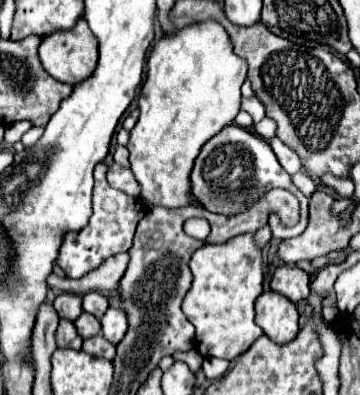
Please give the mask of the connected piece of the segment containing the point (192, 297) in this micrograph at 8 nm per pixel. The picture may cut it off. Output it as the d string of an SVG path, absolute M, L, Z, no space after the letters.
M244 234L236 236L224 244L204 244L190 262L190 270L194 274L192 288L188 290L182 310L186 318L194 324L196 328L196 350L206 358L224 358L224 360L234 360L240 354L244 354L256 338L260 338L264 332L260 326L254 322L254 300L262 294L262 282L264 282L264 272L262 272L262 254L260 248L256 248L254 234Z

